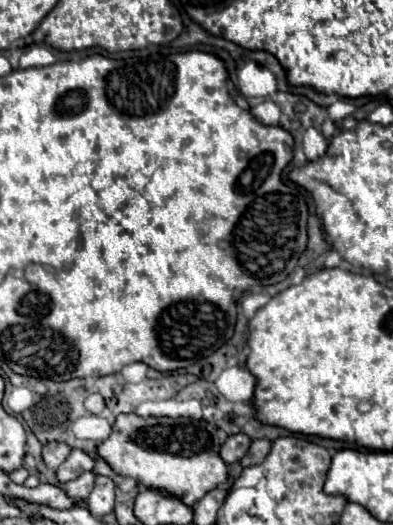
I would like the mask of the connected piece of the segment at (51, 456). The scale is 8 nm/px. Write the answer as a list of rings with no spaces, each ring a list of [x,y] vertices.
[[[50,442],[42,448],[42,460],[50,470],[56,470],[66,460],[68,454],[70,454],[70,448],[62,442]]]

